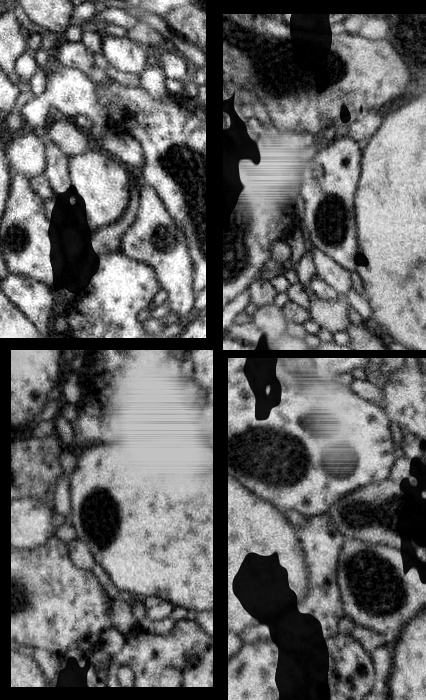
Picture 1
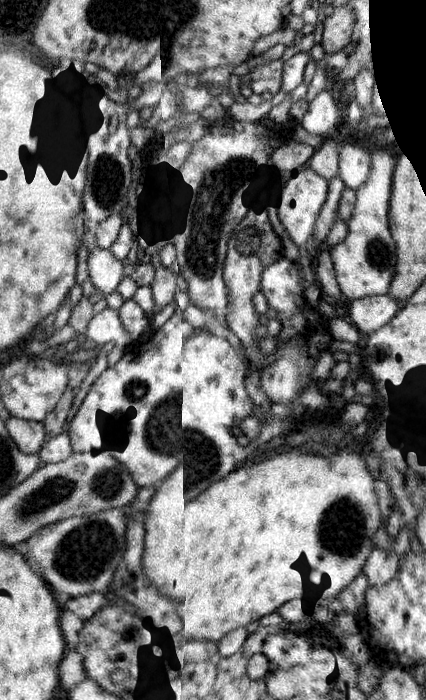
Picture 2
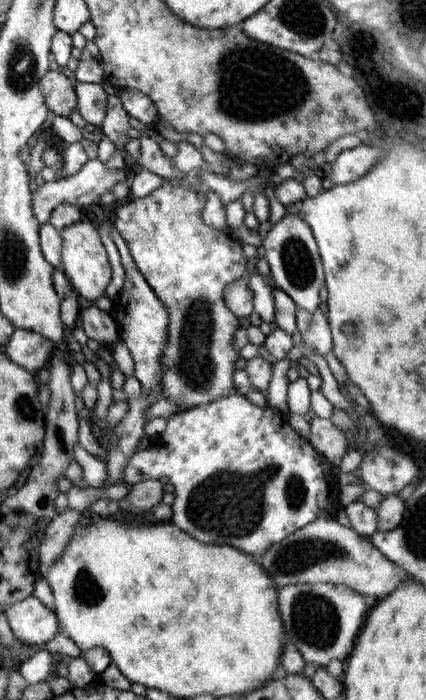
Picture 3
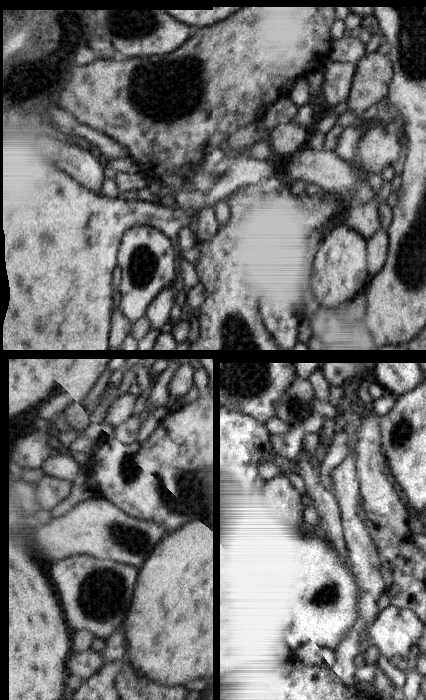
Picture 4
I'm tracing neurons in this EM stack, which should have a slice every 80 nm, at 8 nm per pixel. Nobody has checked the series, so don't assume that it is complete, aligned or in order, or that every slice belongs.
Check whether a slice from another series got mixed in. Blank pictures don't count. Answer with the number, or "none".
none

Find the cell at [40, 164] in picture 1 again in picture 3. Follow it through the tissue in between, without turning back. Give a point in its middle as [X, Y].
[96, 179]

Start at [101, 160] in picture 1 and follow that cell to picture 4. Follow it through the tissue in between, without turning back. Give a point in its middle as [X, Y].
[339, 270]

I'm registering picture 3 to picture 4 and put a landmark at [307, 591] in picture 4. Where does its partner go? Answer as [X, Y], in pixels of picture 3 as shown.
[110, 587]

